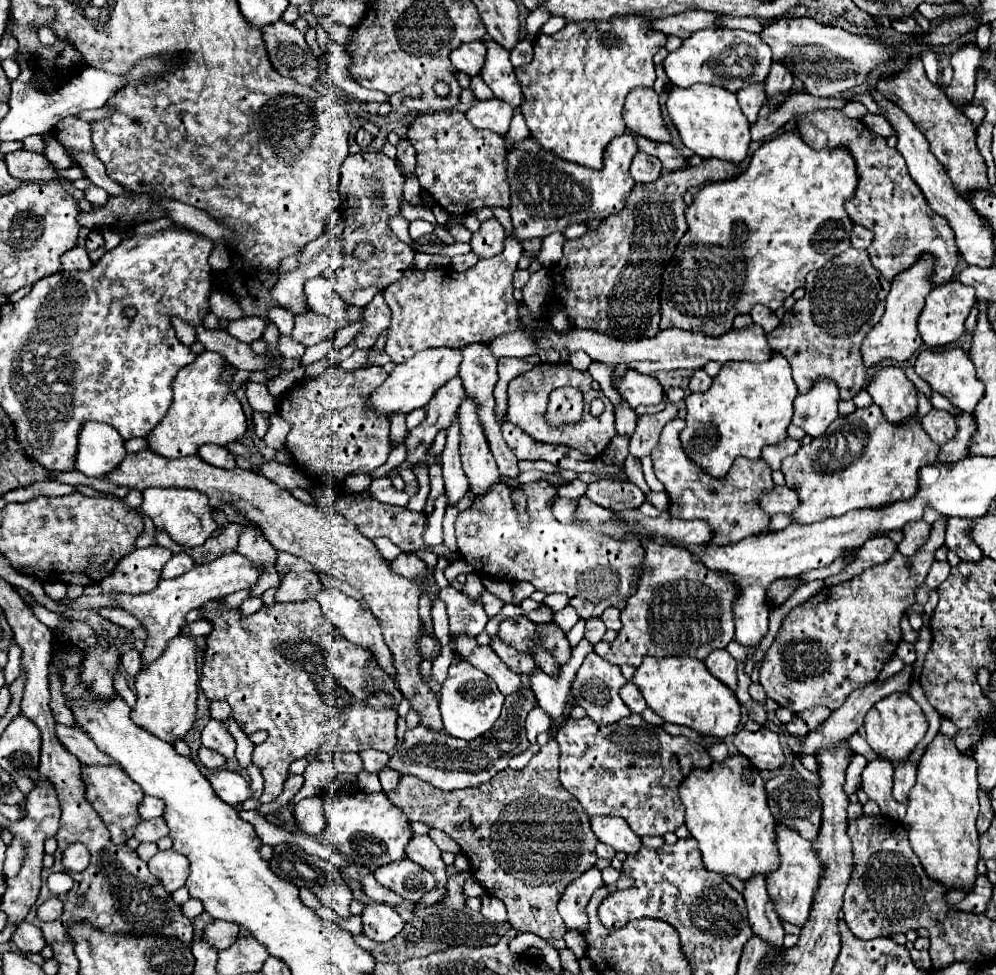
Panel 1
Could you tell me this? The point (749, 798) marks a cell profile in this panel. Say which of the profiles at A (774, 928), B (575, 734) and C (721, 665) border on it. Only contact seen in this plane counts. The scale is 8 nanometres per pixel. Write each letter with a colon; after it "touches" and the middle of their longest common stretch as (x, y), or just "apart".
A: touches (755, 875)
B: touches (683, 780)
C: apart

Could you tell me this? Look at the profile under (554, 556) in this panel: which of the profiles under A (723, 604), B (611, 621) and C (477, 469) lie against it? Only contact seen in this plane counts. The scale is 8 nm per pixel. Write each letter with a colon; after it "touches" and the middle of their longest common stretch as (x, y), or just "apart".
A: touches (638, 577)
B: touches (611, 606)
C: touches (487, 492)

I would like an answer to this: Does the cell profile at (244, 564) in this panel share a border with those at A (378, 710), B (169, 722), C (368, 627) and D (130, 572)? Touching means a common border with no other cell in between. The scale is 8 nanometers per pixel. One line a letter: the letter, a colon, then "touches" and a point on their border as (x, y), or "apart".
A: touches (209, 600)
B: touches (164, 650)
C: apart
D: touches (136, 594)

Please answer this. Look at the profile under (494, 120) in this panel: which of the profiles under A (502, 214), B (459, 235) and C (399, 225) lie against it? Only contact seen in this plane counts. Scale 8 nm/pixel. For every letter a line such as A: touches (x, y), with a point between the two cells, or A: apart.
A: apart
B: apart
C: apart

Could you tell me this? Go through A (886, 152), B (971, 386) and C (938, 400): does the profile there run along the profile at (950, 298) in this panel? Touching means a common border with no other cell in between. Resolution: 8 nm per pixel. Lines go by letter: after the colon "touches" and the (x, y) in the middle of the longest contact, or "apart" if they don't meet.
A: touches (943, 283)
B: touches (941, 346)
C: apart

